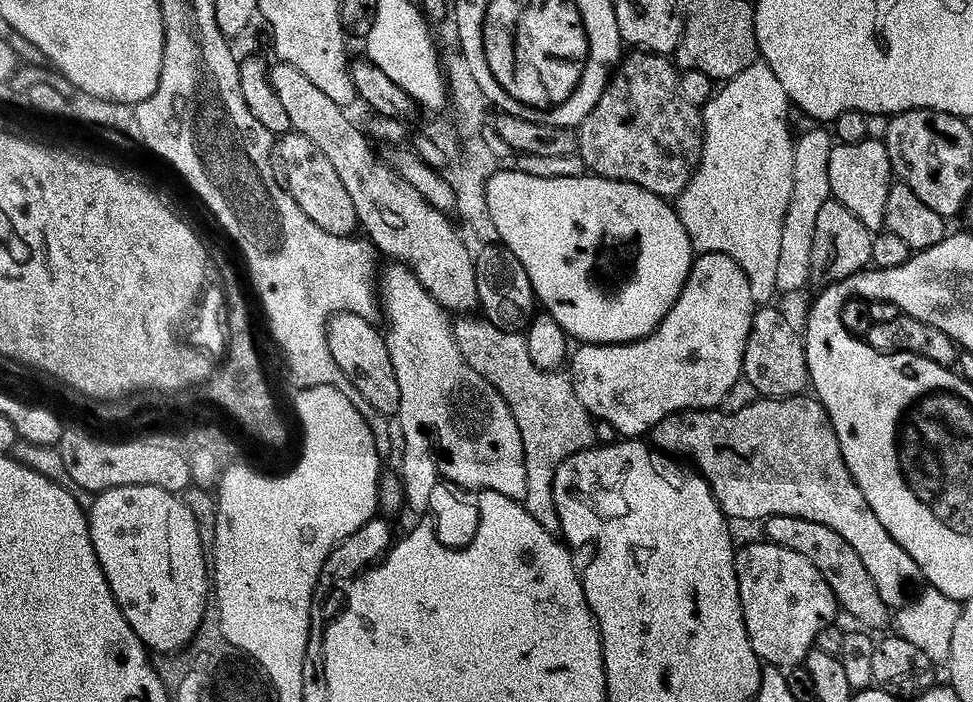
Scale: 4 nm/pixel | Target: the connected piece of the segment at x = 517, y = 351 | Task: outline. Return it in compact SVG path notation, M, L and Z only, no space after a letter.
M460 318L452 324L452 337L468 366L496 387L514 414L525 454L526 494L522 503L547 532L557 533L560 523L553 500L554 474L570 454L593 447L593 416L578 400L567 371L544 371L531 361L523 333L503 332L483 319L468 319L472 318Z

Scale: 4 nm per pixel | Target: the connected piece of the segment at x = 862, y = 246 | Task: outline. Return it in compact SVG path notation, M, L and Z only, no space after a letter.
M839 198L822 202L818 218L814 218L814 234L810 238L812 249L806 255L811 283L817 286L832 285L855 272L867 269L872 262L870 246L874 233L853 214L851 207Z

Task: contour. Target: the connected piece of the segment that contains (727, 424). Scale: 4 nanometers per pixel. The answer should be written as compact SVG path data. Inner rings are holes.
M797 394L787 398L758 398L753 404L739 408L736 412L689 410L683 414L671 415L652 427L650 444L656 450L661 448L664 452L677 452L680 456L689 456L700 467L700 472L704 475L705 482L708 483L707 491L715 498L716 505L724 511L725 517L731 518L733 521L736 519L760 522L769 516L793 516L794 518L806 518L810 522L822 522L822 526L830 526L830 530L834 530L834 534L842 534L842 538L846 538L846 542L850 542L850 546L854 546L854 554L858 554L858 558L866 558L866 568L870 568L870 570L866 570L866 574L870 574L870 578L874 578L874 586L878 586L878 594L882 598L882 602L886 602L888 609L892 610L892 602L898 602L900 578L906 578L904 574L920 574L920 567L916 565L914 558L910 558L910 554L906 554L906 550L902 550L902 546L898 546L898 542L894 542L894 538L890 538L886 526L882 526L882 522L878 522L874 510L870 510L862 490L854 482L854 478L842 458L840 443L834 434L834 426L830 422L827 410L823 408L819 400L815 398L807 400L806 397L807 395Z

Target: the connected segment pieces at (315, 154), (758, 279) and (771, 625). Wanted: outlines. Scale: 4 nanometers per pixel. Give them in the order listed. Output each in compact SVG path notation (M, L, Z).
M293 131L283 133L275 141L272 150L272 167L276 169L280 183L294 198L294 202L302 206L302 214L306 214L310 222L322 226L322 230L335 236L351 237L355 233L352 231L357 231L354 202L350 200L346 186L342 186L342 178L338 178L326 154L322 154L322 150L318 150L318 146L314 146L306 134Z
M753 62L737 76L723 81L702 109L704 145L700 163L695 166L688 185L674 200L693 249L700 254L721 252L729 255L747 274L750 292L760 306L767 305L771 301L768 299L777 295L778 262L786 241L784 219L790 202L794 166L794 132L788 129L788 108L790 101L786 90L782 90L782 82L774 78L774 70L770 70L768 64Z
M763 543L735 549L740 609L756 657L764 664L787 670L803 665L815 645L818 630L837 619L838 605L826 578L802 554L786 550L786 546Z

